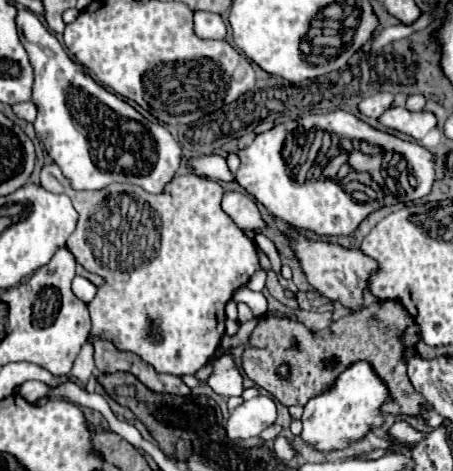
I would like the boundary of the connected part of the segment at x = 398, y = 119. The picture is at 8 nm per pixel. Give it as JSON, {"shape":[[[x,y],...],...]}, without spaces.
{"shape":[[[391,106],[381,118],[379,122],[385,128],[393,128],[399,130],[415,140],[421,140],[429,130],[433,130],[437,126],[437,116],[429,110],[421,110],[421,112],[409,112],[407,108],[397,108]]]}

